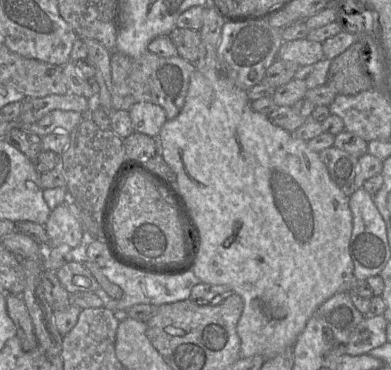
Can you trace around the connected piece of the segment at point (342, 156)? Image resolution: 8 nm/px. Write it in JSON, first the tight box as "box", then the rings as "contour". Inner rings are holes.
{"box":[319,145,358,187],"contour":[[[334,145],[319,152],[331,179],[340,187],[353,181],[358,158]]]}

